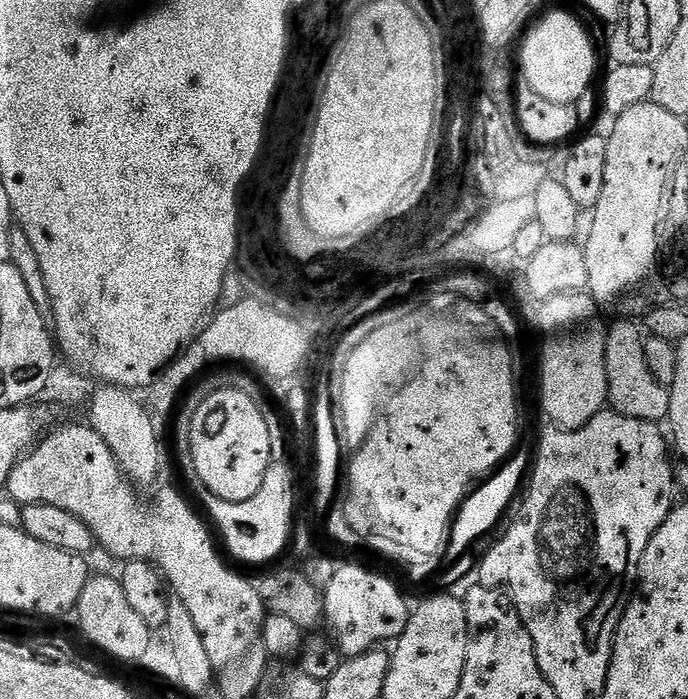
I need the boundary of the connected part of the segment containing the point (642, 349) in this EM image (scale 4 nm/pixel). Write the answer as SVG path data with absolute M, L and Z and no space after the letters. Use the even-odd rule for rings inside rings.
M616 318L613 319L613 321L612 325L610 323L607 325L606 335L604 338L604 349L606 350L606 378L608 379L608 404L611 405L615 411L621 412L623 416L638 418L639 420L651 420L653 422L660 422L660 420L663 421L670 410L670 392L669 389L661 386L658 382L658 378L654 378L654 374L650 374L650 366L646 362L646 346L644 345L644 341L646 339L645 329L641 327L641 325L639 328L639 326L636 325L637 321L632 318Z

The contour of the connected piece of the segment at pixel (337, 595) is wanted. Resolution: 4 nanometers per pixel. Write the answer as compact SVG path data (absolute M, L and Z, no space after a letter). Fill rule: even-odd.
M341 563L330 581L330 586L323 589L322 595L324 619L326 628L329 628L327 631L345 657L379 649L387 640L399 640L408 625L410 604L404 601L395 582L371 572L368 568Z

